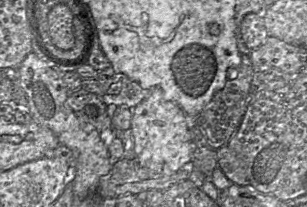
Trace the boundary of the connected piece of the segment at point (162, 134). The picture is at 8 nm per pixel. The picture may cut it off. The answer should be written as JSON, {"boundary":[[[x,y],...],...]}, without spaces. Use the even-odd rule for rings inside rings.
{"boundary":[[[160,88],[151,89],[149,96],[132,109],[130,131],[137,161],[141,167],[157,174],[173,174],[191,166],[195,145],[188,127],[188,116],[176,103],[168,101]]]}

